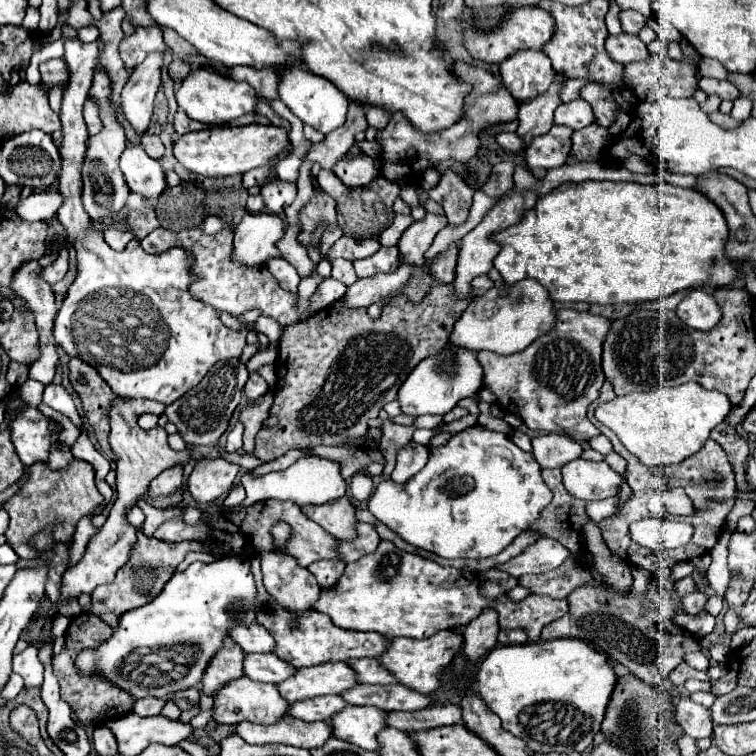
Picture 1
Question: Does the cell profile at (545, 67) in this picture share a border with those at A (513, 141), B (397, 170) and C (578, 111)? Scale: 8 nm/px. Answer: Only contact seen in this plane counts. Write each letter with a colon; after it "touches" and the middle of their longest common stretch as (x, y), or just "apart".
A: apart
B: touches (508, 91)
C: apart

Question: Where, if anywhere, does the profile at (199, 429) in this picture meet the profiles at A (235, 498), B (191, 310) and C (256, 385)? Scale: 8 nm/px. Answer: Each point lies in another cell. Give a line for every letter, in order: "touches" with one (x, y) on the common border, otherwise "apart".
A: apart
B: touches (203, 377)
C: touches (245, 382)

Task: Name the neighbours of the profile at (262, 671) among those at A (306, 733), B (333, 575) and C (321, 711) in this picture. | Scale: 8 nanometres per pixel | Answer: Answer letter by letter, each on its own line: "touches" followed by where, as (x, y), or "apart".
A: apart
B: apart
C: apart

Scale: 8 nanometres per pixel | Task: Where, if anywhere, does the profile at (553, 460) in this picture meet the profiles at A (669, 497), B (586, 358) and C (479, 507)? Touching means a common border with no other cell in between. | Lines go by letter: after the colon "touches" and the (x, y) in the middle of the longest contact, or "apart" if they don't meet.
A: apart
B: touches (562, 433)
C: touches (537, 461)

